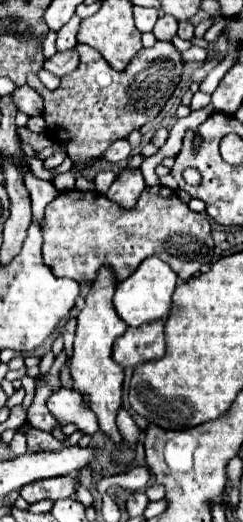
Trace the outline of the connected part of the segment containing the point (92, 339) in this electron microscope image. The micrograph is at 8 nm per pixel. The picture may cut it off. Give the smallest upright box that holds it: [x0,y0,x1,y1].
[71,266,127,442]

